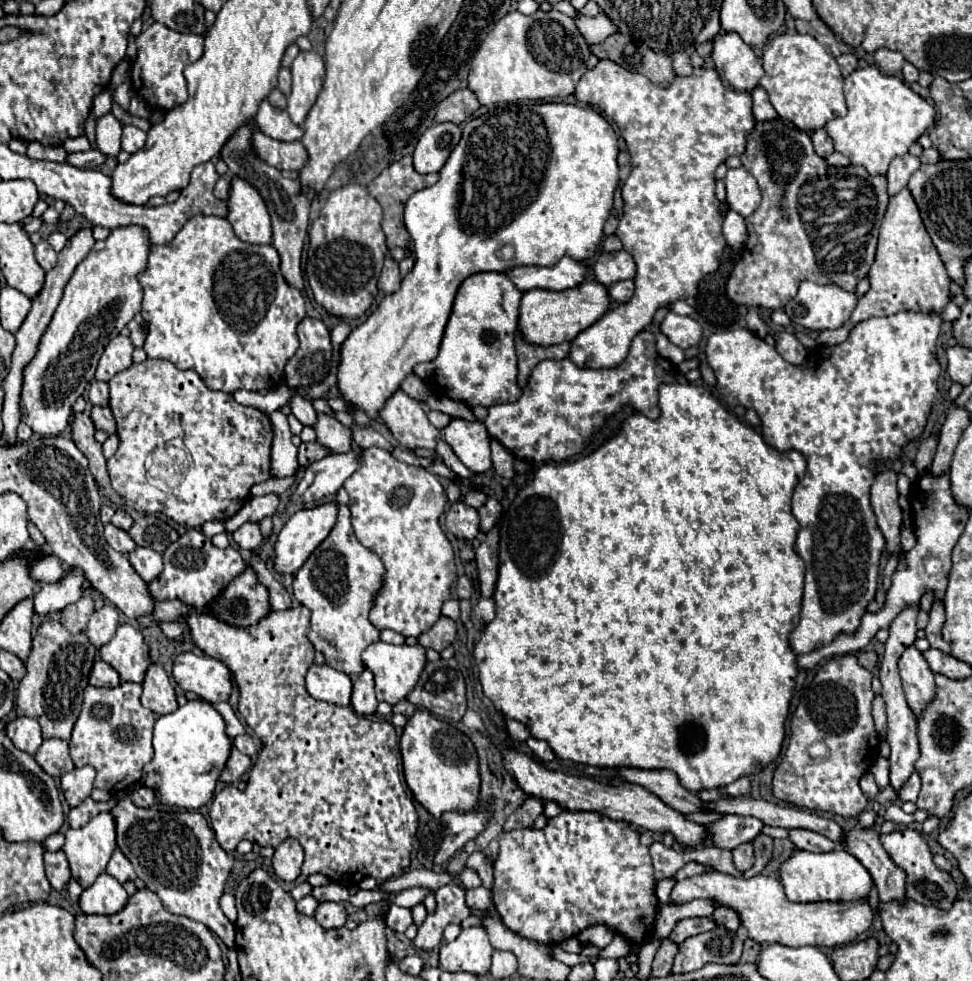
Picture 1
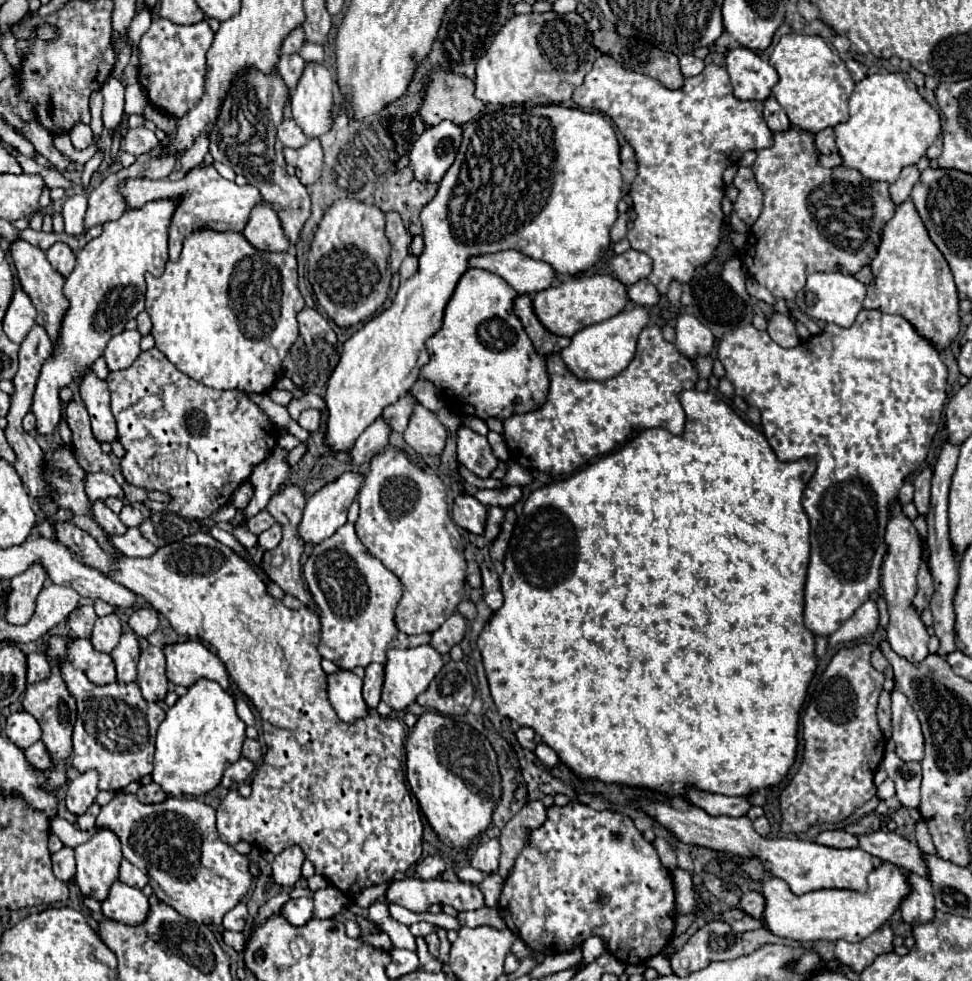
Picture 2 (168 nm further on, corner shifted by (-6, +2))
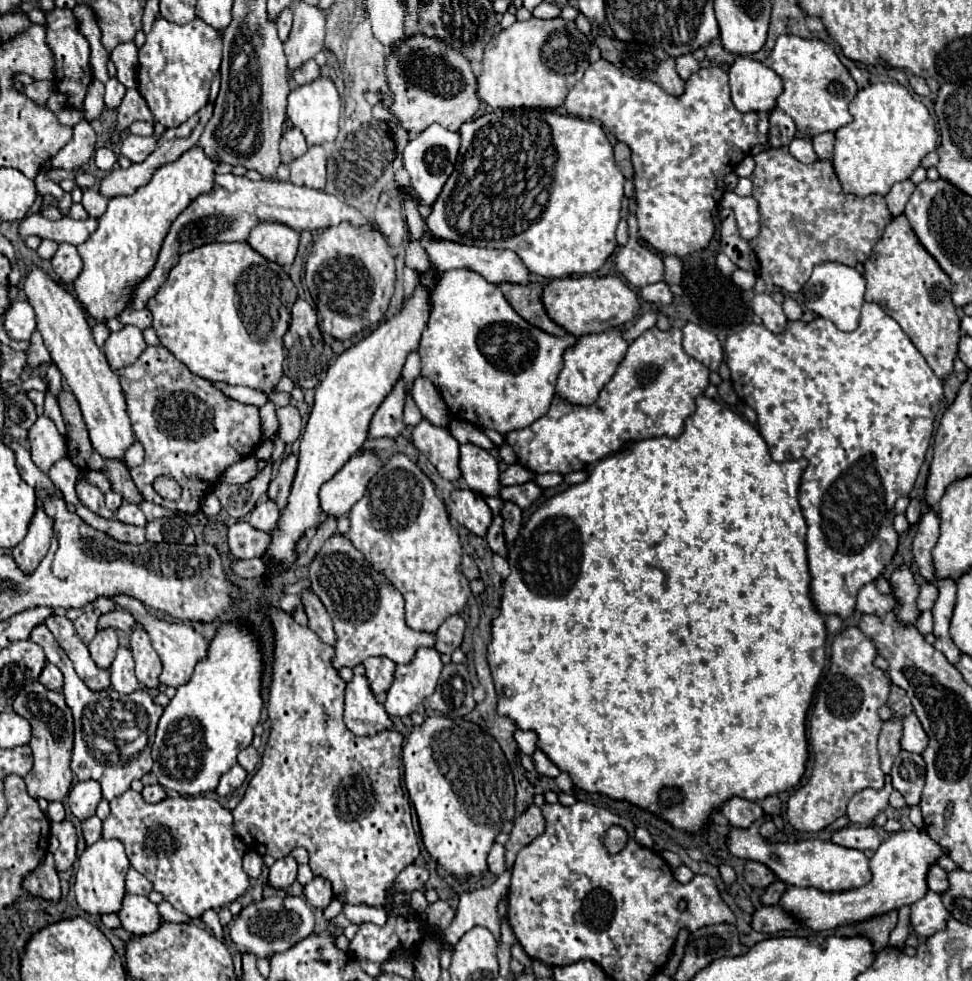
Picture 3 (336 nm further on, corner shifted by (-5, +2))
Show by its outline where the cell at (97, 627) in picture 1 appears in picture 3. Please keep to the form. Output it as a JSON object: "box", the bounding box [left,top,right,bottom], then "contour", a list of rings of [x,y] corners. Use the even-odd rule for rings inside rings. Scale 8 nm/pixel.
{"box":[89,629,117,669],"contour":[[[103,629],[95,635],[95,639],[89,643],[89,653],[91,659],[95,661],[97,667],[109,669],[115,653],[117,653],[117,635],[113,629]]]}

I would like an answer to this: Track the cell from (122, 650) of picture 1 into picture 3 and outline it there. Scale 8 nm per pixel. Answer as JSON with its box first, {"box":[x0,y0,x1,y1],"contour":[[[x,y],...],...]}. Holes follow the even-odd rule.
{"box":[111,649,139,695],"contour":[[[119,649],[115,655],[115,661],[111,665],[111,687],[121,693],[129,695],[139,689],[139,681],[133,671],[133,655],[129,649]]]}

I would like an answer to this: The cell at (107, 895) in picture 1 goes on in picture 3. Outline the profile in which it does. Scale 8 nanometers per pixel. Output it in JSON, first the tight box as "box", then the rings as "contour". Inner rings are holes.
{"box":[119,895,161,935],"contour":[[[125,895],[119,911],[123,929],[133,935],[149,935],[161,927],[161,915],[155,903],[143,895]]]}

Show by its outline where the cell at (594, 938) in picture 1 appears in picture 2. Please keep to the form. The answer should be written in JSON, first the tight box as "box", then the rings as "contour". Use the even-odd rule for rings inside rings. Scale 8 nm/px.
{"box":[582,937,606,965],"contour":[[[588,937],[582,943],[582,963],[584,965],[588,965],[596,957],[600,957],[602,953],[606,953],[606,943],[602,941],[602,937]]]}

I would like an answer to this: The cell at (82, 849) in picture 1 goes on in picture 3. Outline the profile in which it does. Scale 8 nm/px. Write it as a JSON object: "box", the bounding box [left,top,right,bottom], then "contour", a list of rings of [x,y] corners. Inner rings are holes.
{"box":[75,839,131,915],"contour":[[[99,839],[95,845],[87,847],[79,857],[79,867],[75,873],[75,895],[79,907],[91,915],[117,913],[125,897],[125,875],[129,867],[131,863],[125,855],[123,845],[117,839],[109,839],[109,841]]]}

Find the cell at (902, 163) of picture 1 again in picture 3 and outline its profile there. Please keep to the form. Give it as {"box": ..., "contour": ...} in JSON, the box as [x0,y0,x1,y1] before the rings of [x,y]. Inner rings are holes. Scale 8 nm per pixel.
{"box":[885,181,915,217],"contour":[[[901,181],[901,183],[895,183],[891,187],[891,191],[885,195],[887,207],[889,207],[893,217],[897,217],[897,215],[901,215],[905,211],[905,205],[907,205],[913,189],[915,189],[915,185],[911,181]]]}

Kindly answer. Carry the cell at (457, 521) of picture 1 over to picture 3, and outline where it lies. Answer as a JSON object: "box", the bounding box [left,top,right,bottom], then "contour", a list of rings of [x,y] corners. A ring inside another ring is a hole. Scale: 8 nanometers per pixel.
{"box":[449,489,491,537],"contour":[[[455,489],[451,493],[449,511],[459,525],[467,527],[471,533],[479,537],[485,537],[491,525],[491,509],[479,493],[471,489]]]}

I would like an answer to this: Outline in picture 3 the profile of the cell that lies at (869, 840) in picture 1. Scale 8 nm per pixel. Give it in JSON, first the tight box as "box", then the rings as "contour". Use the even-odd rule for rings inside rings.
{"box":[911,891,951,937],"contour":[[[929,891],[921,901],[911,905],[911,925],[917,935],[931,937],[933,933],[945,929],[951,913],[941,903],[941,895]]]}

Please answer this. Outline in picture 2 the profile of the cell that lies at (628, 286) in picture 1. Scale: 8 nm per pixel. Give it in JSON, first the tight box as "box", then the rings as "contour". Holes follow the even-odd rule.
{"box":[628,279,660,307],"contour":[[[642,279],[628,287],[628,299],[634,301],[636,305],[644,305],[644,307],[654,305],[654,303],[658,303],[658,297],[660,295],[658,295],[656,287],[648,279]]]}

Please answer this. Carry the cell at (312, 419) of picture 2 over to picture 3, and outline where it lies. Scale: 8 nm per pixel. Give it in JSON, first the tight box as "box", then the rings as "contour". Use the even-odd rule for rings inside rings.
{"box":[277,405,303,443],"contour":[[[293,405],[281,407],[281,409],[277,409],[277,419],[279,419],[279,431],[277,433],[279,433],[281,441],[293,443],[301,435],[301,429],[303,429],[299,411]]]}

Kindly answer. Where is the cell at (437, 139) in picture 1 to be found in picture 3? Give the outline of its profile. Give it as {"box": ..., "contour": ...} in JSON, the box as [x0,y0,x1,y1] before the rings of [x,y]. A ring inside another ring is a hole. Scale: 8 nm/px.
{"box":[403,123,459,207],"contour":[[[433,123],[431,127],[427,127],[423,133],[419,133],[415,139],[411,139],[407,143],[407,147],[403,151],[403,167],[407,169],[407,173],[411,177],[409,187],[413,189],[415,197],[419,199],[421,205],[431,207],[433,201],[437,201],[445,181],[453,173],[457,153],[459,153],[459,133],[453,133],[437,123]]]}

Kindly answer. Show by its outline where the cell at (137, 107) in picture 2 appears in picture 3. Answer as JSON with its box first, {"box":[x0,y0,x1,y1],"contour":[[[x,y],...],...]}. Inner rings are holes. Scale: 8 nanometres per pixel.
{"box":[111,43,137,87],"contour":[[[121,43],[111,51],[111,61],[117,67],[117,79],[125,87],[137,87],[137,47],[133,43]]]}

